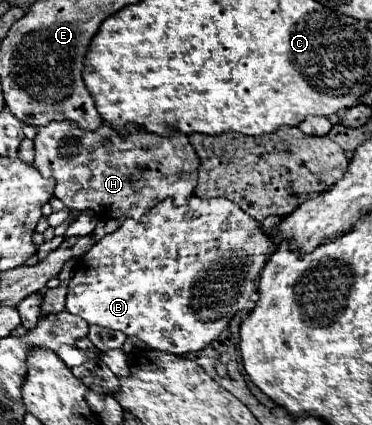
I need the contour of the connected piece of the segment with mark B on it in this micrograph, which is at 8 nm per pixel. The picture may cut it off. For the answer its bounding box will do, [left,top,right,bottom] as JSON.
[66,196,272,354]

